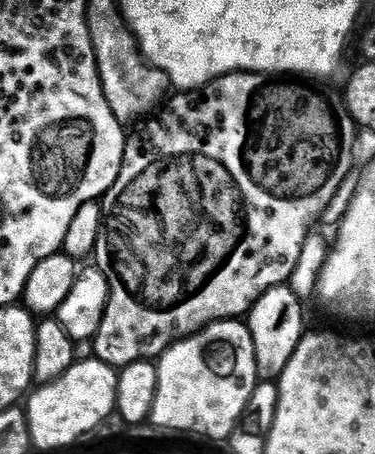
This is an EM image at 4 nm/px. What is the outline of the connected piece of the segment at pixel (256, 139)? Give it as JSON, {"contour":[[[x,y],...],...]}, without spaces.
{"contour":[[[235,71],[232,75],[213,79],[208,86],[200,87],[197,91],[171,94],[161,108],[163,111],[159,110],[153,117],[147,118],[138,128],[143,127],[127,138],[120,173],[112,189],[108,189],[100,200],[102,232],[94,246],[92,259],[108,281],[110,296],[104,309],[104,321],[100,321],[100,329],[93,337],[94,358],[115,369],[145,359],[157,360],[179,339],[203,331],[221,319],[245,316],[265,291],[289,284],[297,261],[300,260],[301,247],[314,227],[313,223],[323,218],[342,183],[355,170],[354,144],[359,137],[354,118],[346,108],[345,98],[339,92],[337,95],[334,91],[321,91],[306,83],[309,82],[287,81],[266,73]]]}

